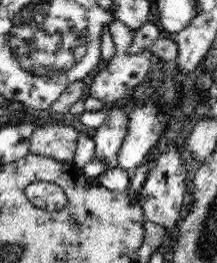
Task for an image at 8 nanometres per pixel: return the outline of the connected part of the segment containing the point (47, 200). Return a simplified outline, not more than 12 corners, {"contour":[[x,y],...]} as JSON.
{"contour":[[34,180],[25,194],[35,207],[48,212],[67,205],[55,183]]}

